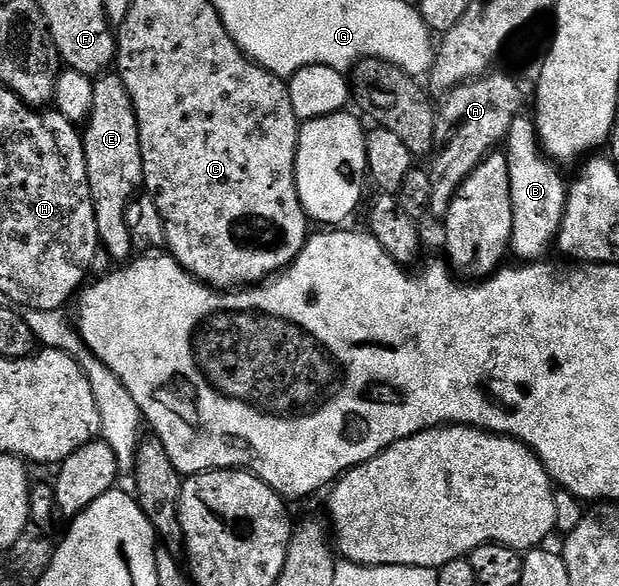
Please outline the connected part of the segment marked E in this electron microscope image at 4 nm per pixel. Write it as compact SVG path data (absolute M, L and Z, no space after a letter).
M103 74L94 80L90 117L84 121L82 145L88 166L88 182L92 190L92 202L96 210L98 243L101 247L106 248L114 262L129 261L134 247L132 246L132 238L128 234L126 211L130 201L139 195L140 189L143 187L144 162L140 154L140 130L136 122L136 110L132 106L132 98L128 94L124 82L117 74Z

